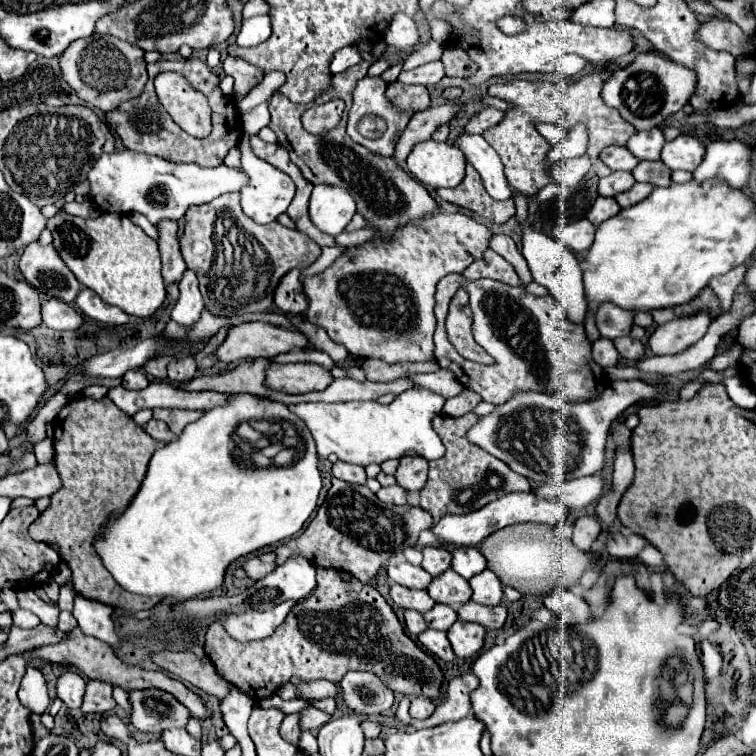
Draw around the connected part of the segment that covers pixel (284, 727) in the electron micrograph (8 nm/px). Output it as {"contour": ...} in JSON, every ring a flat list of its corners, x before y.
{"contour":[[298,713,287,715,281,723,279,730,280,735,284,741,296,745,298,737,302,734,300,729,300,715]]}

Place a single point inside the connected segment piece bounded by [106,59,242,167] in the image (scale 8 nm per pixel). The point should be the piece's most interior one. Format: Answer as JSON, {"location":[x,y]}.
{"location":[142,124]}

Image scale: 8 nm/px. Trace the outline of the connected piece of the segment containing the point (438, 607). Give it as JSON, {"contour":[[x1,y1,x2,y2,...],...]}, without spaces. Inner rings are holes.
{"contour":[[436,603,430,611,424,613,424,619,426,619,426,623,428,623,430,629,448,631,456,623,458,615,456,615,456,611,452,607,442,605,442,603]]}

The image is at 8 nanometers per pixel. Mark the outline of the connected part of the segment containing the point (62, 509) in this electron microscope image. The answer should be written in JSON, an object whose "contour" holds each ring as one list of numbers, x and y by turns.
{"contour":[[72,399,54,419,54,459,62,489,50,497,50,507,30,525,30,537,34,541,58,547,62,559,72,569,78,595,118,607,124,615,152,609,162,599,148,599,124,591,104,569,104,563,94,549,94,541,108,517,128,509,128,503,134,499,146,475,150,457,160,447,162,443,152,441,152,437,136,425,130,415,124,415,112,399]]}

